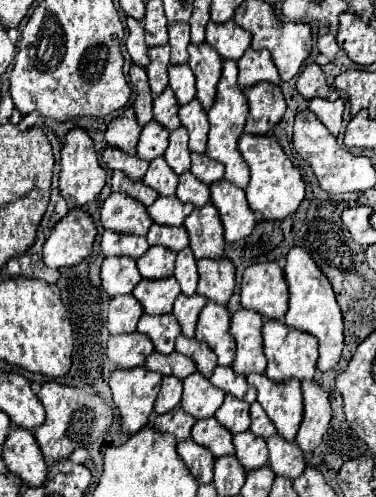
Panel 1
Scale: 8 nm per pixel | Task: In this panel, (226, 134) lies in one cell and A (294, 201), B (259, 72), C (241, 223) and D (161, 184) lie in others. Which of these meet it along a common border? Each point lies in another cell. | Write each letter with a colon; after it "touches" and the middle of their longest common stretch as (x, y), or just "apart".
A: touches (243, 159)
B: touches (237, 76)
C: touches (233, 183)
D: apart

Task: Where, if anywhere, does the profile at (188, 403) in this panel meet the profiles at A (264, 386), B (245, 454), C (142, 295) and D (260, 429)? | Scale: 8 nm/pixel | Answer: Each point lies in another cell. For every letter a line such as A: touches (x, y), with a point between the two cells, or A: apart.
A: apart
B: apart
C: apart
D: apart

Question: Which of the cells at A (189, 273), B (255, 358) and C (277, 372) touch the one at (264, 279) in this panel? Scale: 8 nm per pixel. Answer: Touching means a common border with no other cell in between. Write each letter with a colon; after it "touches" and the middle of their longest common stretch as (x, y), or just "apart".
A: apart
B: touches (254, 310)
C: touches (273, 320)

